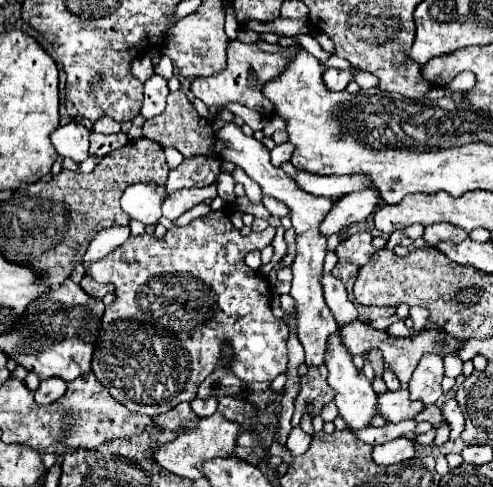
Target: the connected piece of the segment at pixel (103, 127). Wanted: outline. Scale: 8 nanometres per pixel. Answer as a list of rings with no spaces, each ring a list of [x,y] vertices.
[[[102,116],[92,124],[92,132],[98,134],[118,134],[120,132],[120,124],[116,120],[112,120],[110,116]]]

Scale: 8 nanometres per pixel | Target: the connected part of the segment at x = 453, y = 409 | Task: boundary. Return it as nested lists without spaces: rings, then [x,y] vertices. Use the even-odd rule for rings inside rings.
[[[448,400],[442,408],[444,412],[444,418],[446,422],[452,426],[452,432],[460,436],[460,432],[464,430],[464,416],[462,416],[462,410],[458,408],[458,402],[456,400]]]

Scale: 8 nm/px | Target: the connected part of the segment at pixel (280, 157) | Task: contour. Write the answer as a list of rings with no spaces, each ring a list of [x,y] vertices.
[[[290,142],[280,144],[280,146],[274,146],[274,150],[270,150],[272,164],[274,164],[274,166],[280,166],[282,162],[286,162],[286,160],[290,158],[292,152],[294,152],[294,144],[290,144]]]

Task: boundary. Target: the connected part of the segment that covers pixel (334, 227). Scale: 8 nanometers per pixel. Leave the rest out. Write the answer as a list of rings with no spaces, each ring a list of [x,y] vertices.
[[[354,192],[350,196],[342,196],[342,200],[336,202],[336,206],[330,210],[330,214],[320,224],[322,236],[338,234],[342,228],[348,228],[350,224],[364,222],[378,204],[378,192]]]

